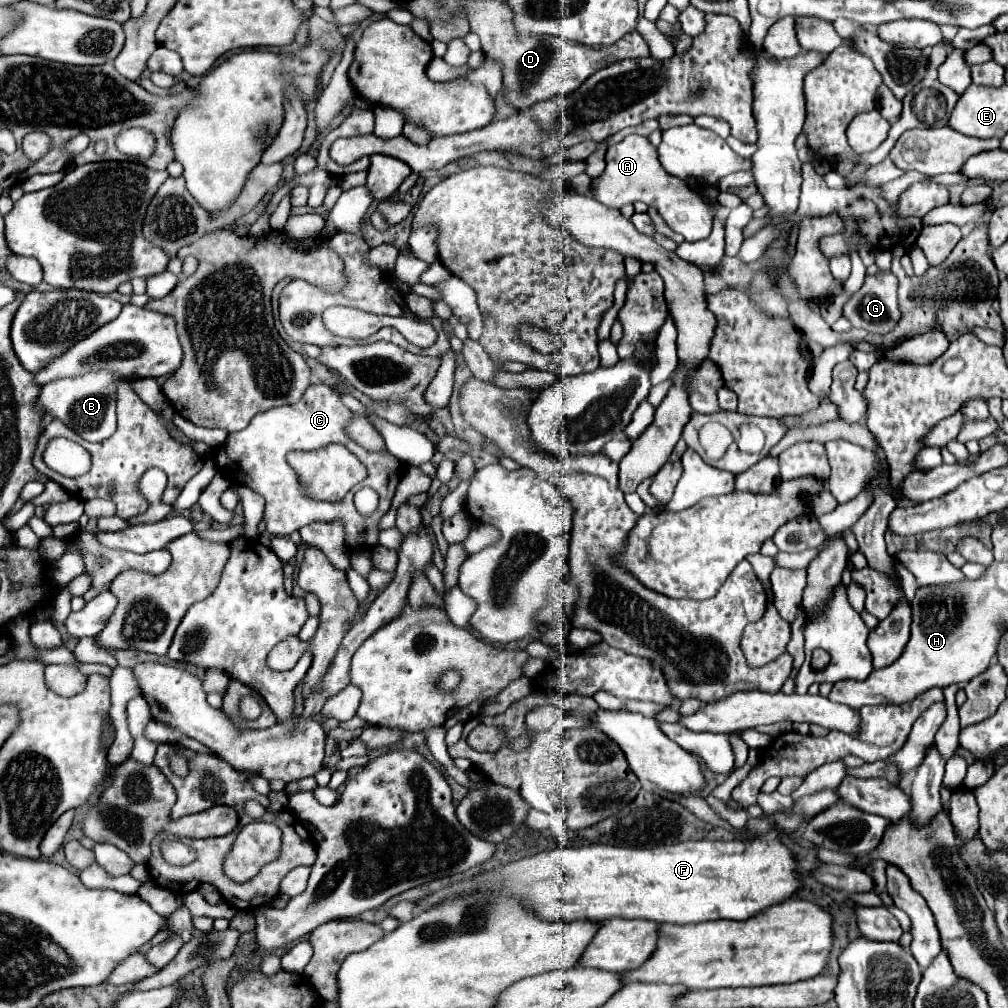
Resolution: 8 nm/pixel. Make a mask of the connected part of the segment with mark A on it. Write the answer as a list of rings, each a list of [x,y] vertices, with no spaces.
[[[630,134],[622,142],[614,144],[606,152],[606,170],[600,178],[592,180],[592,192],[598,202],[610,208],[622,208],[626,204],[634,202],[646,202],[648,206],[656,208],[660,216],[666,220],[666,224],[682,234],[688,242],[702,240],[710,234],[712,224],[706,224],[708,218],[712,218],[712,210],[708,208],[706,200],[702,200],[700,194],[692,192],[684,180],[670,176],[660,160],[658,152],[652,146],[652,142],[646,136]]]

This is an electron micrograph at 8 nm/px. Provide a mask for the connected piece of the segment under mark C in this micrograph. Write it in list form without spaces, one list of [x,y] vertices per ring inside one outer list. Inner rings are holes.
[[[312,384],[306,388],[304,396],[296,404],[280,406],[280,408],[270,408],[266,412],[256,414],[250,424],[236,432],[228,434],[226,442],[218,449],[215,456],[216,466],[224,474],[224,470],[230,470],[232,482],[248,486],[254,492],[262,494],[266,501],[264,520],[266,530],[276,536],[288,536],[294,530],[300,530],[302,526],[310,522],[342,522],[344,532],[346,532],[346,546],[350,550],[362,550],[362,548],[373,548],[378,545],[378,534],[380,533],[380,518],[388,512],[392,496],[396,492],[396,486],[400,482],[400,462],[390,454],[378,454],[378,452],[368,452],[356,442],[352,442],[344,434],[344,426],[350,420],[352,412],[344,406],[338,390],[328,384]],[[329,444],[344,444],[368,470],[368,476],[364,482],[356,484],[342,502],[330,504],[330,502],[314,502],[308,500],[298,484],[296,472],[286,464],[286,454],[290,450],[312,451],[316,448]],[[370,486],[378,492],[380,496],[380,506],[372,516],[360,516],[354,508],[354,494]]]

